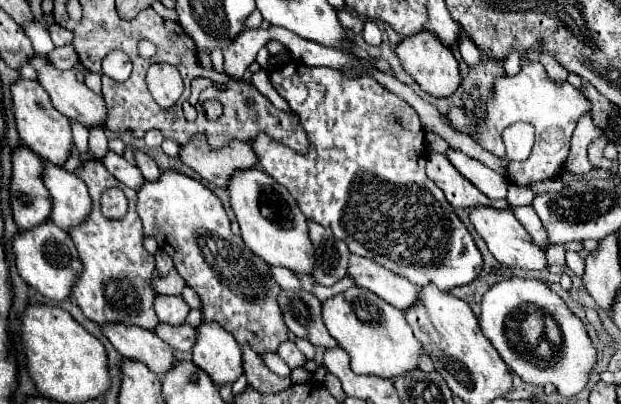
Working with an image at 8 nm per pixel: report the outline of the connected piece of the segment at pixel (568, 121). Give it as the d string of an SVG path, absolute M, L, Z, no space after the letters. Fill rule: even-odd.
M526 62L526 64L522 64L520 74L504 76L504 78L496 80L494 94L488 100L486 120L466 114L466 110L462 110L462 108L452 108L450 122L452 122L452 128L456 128L458 132L474 134L476 142L482 148L486 148L488 152L492 152L494 156L500 156L500 158L504 158L504 140L502 140L504 128L512 126L514 122L534 124L536 146L534 146L530 158L524 162L508 162L508 176L514 180L514 184L530 186L532 182L552 178L562 170L562 166L570 154L568 152L570 138L576 128L576 122L588 112L592 112L592 102L580 90L576 90L568 82L562 82L562 84L552 82L552 78L544 72L540 62Z

